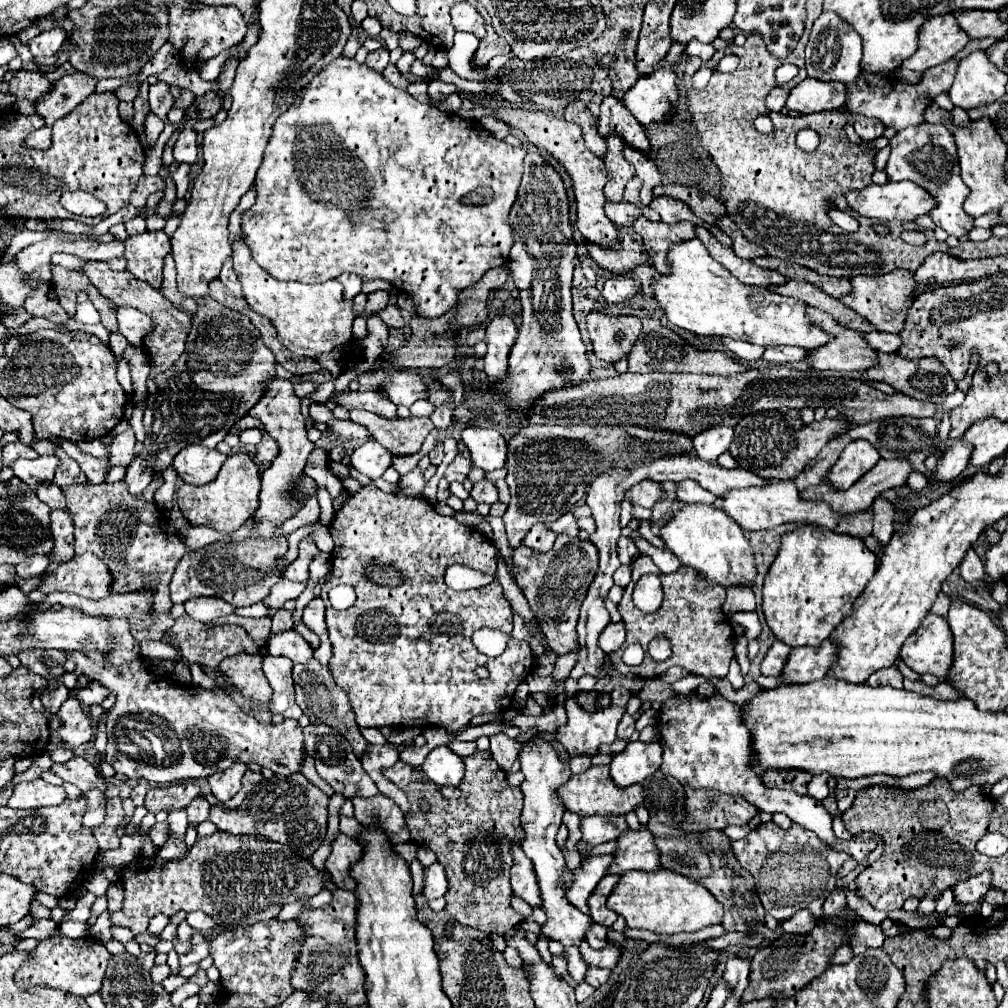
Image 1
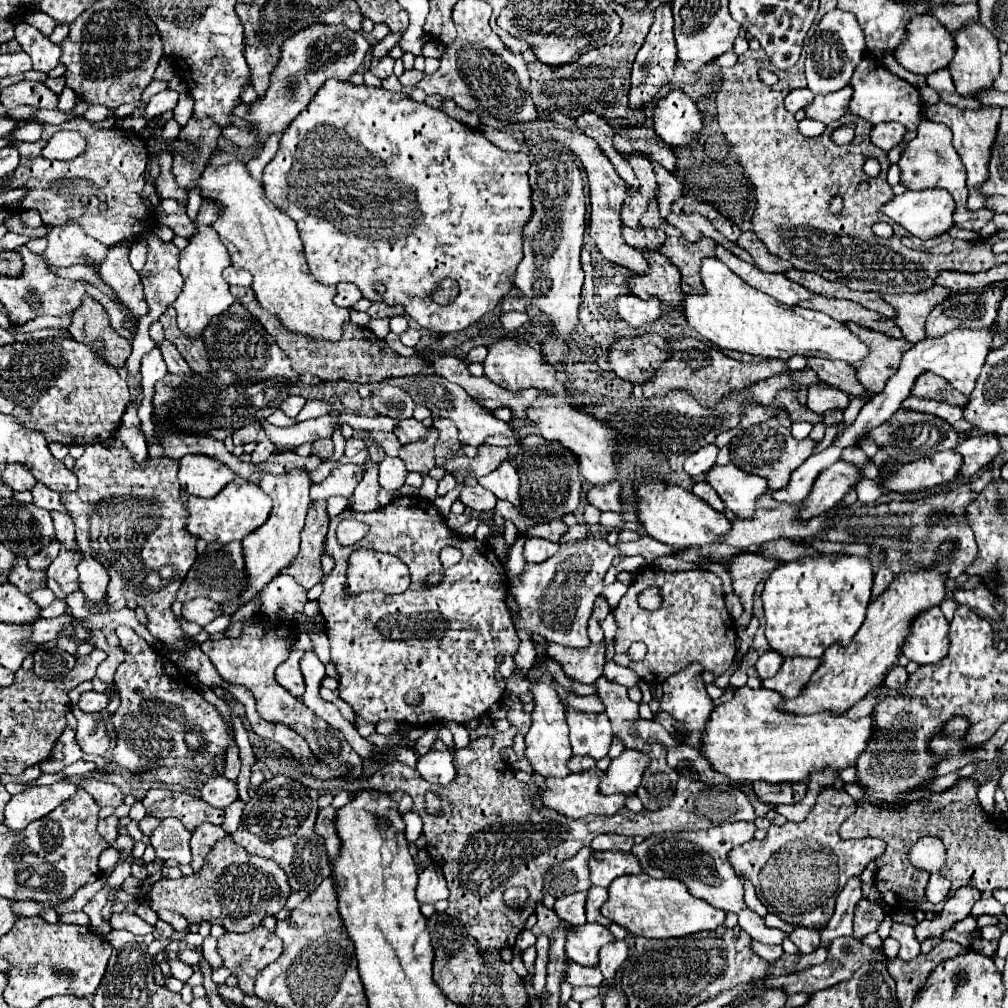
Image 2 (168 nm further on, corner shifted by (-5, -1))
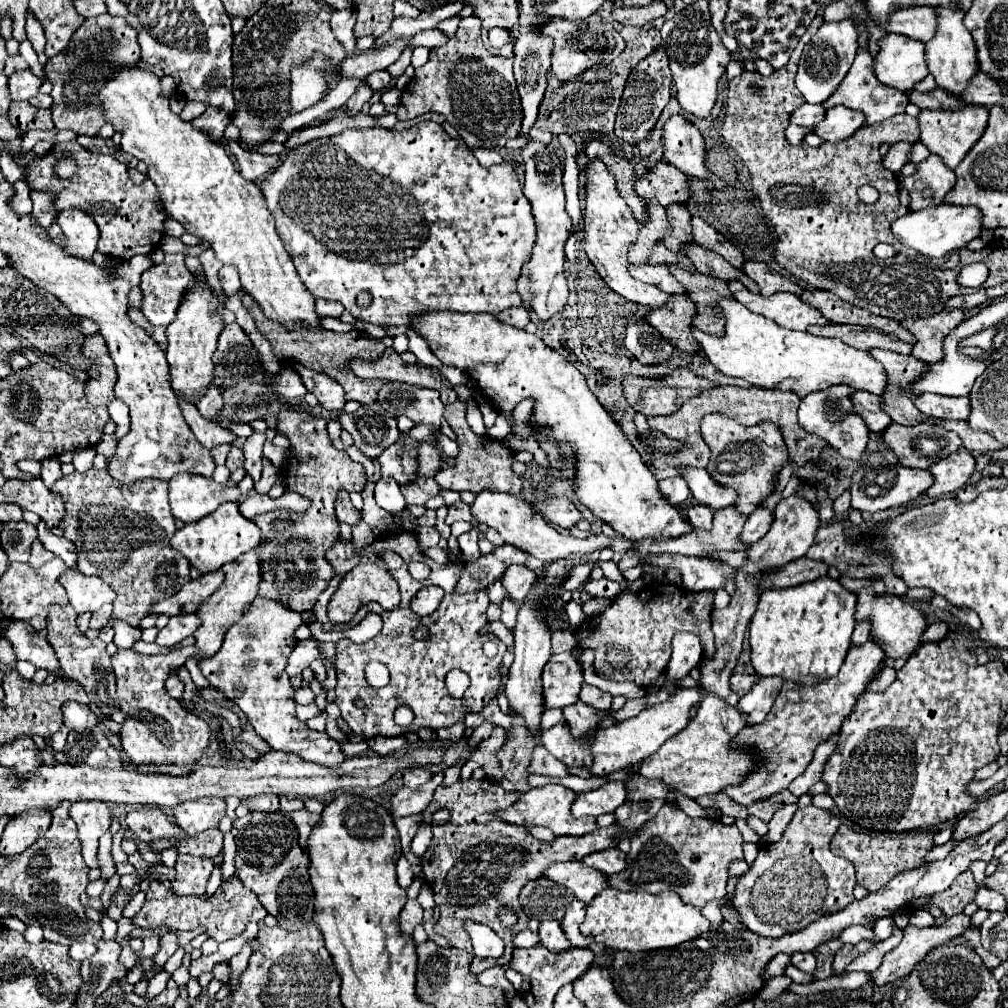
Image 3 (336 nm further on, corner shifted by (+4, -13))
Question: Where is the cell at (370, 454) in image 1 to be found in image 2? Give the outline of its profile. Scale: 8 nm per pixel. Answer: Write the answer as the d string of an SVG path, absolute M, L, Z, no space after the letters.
M385 457L379 463L379 485L389 491L397 491L403 485L405 475L405 463L399 457Z

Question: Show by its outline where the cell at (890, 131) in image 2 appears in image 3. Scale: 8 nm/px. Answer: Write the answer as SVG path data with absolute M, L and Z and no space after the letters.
M900 141L896 145L890 147L888 155L884 157L884 167L890 169L892 173L900 173L900 169L908 163L908 155L912 151L912 143L906 143L906 141Z

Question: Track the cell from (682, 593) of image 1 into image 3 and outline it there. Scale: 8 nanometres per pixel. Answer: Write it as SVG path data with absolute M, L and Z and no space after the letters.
M668 583L646 585L636 593L616 595L604 613L582 621L576 629L576 647L594 651L594 669L600 677L650 687L670 661L670 641L676 631L698 633L704 653L714 653L714 635L710 629L710 613L714 607L712 595L712 591L688 593Z

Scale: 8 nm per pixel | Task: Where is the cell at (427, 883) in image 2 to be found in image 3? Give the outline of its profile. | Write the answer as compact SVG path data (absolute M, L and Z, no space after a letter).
M408 899L400 913L400 931L404 935L412 935L412 931L418 923L422 923L422 907L416 899Z

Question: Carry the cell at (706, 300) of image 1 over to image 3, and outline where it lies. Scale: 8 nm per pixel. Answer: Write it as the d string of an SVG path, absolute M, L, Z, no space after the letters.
M722 299L720 307L726 317L726 333L722 337L712 337L694 327L694 337L708 355L710 363L724 375L746 379L752 387L760 389L796 391L800 399L832 385L848 385L874 395L882 395L886 391L888 375L870 353L852 349L836 339L780 329L774 321L750 313L734 299Z

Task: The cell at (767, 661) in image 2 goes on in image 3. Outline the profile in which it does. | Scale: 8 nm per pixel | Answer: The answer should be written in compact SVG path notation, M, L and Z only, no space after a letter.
M734 673L732 677L730 677L730 689L738 695L738 697L742 697L744 693L748 693L748 689L752 689L752 685L756 683L756 675L744 675L744 673Z

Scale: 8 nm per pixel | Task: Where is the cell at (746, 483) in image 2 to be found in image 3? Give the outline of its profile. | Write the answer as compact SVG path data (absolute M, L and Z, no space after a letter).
M684 467L680 475L686 479L694 499L698 499L700 505L706 505L710 509L724 509L736 501L736 491L716 485L716 481L708 477L706 469Z

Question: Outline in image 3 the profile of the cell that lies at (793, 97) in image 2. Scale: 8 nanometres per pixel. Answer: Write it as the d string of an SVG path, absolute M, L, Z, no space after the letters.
M804 103L800 109L796 109L796 113L792 113L792 123L800 125L800 127L814 127L818 125L826 115L826 109L822 105L808 105Z

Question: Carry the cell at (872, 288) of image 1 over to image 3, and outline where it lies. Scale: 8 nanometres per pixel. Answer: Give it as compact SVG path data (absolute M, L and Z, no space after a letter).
M944 309L944 313L938 313L936 317L930 317L930 319L902 321L902 327L906 327L918 339L918 343L912 349L912 355L930 365L938 363L944 357L944 347L942 347L944 337L954 327L958 327L964 319L966 319L964 311Z

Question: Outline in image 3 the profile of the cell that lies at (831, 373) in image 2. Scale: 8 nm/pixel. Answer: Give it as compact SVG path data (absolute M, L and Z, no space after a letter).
M854 391L852 401L854 401L856 411L860 413L860 417L864 419L864 423L868 425L870 431L874 431L874 433L884 431L892 423L890 415L884 413L884 409L882 409L882 399L880 397L876 397L872 393Z

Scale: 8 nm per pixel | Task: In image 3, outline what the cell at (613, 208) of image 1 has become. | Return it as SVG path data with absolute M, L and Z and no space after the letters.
M630 265L630 273L634 275L634 279L642 281L642 283L648 283L648 285L654 285L654 287L660 287L660 291L666 291L666 293L686 293L686 289L672 277L670 269L666 265L644 265L644 267L636 267L636 265Z

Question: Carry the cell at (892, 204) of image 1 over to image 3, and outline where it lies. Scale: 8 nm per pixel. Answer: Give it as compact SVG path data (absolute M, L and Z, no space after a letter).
M936 205L928 207L924 211L910 211L908 215L896 219L892 223L892 233L894 237L918 253L926 257L944 257L950 251L966 247L972 239L978 239L984 231L982 225L982 211L976 209L974 205L970 207L956 207L956 205Z

